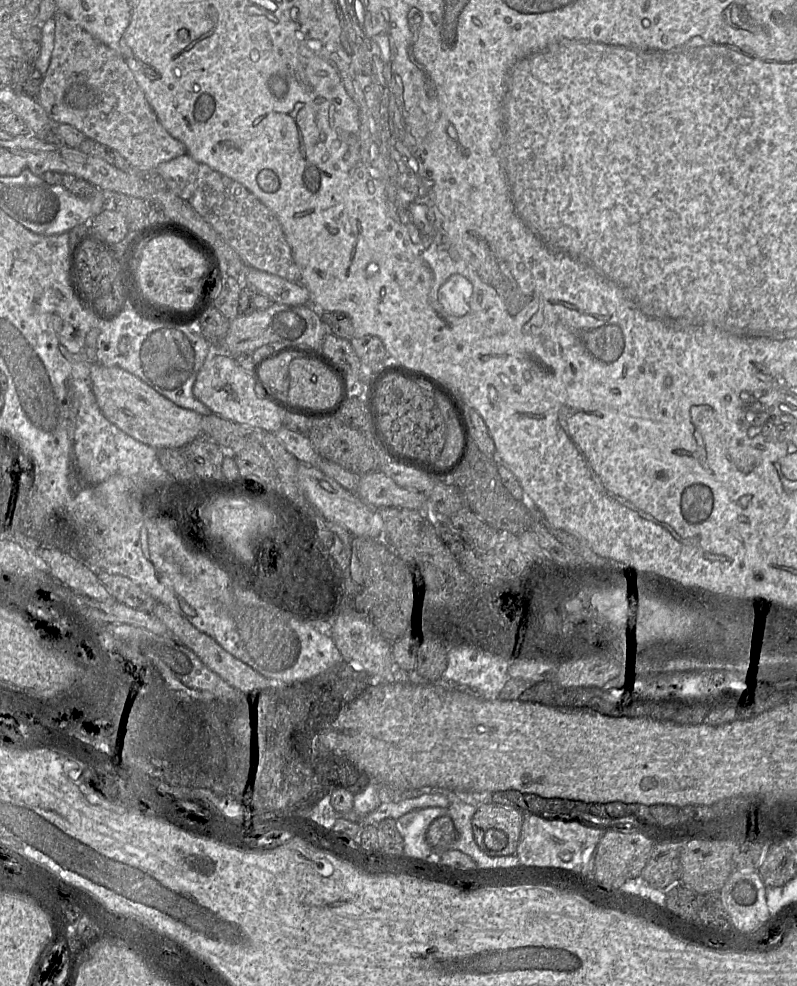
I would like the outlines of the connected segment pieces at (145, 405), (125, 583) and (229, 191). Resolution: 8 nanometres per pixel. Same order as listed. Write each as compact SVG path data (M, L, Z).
M94 364L90 373L92 391L105 418L134 439L155 449L183 450L202 435L202 415L179 407L137 376L117 366Z
M95 571L95 574L107 592L117 602L136 610L153 612L157 603L155 599L128 578L109 574L105 571Z
M189 154L176 157L158 165L153 171L163 177L169 191L186 200L239 254L246 265L265 271L291 282L299 282L301 271L294 259L292 249L275 215L245 186L197 162Z

